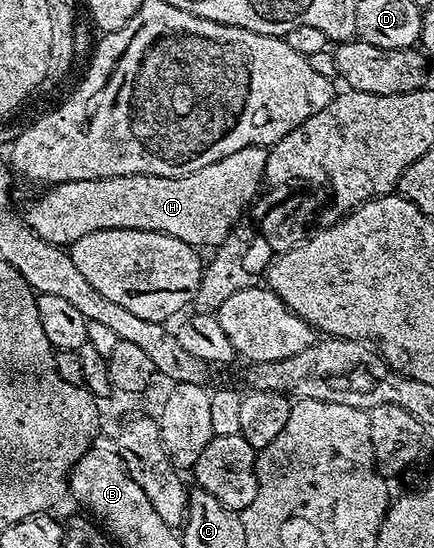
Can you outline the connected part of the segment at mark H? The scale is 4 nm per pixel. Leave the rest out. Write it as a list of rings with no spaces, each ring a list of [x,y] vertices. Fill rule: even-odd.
[[[250,146],[186,177],[127,175],[58,183],[29,205],[26,222],[38,237],[62,248],[96,231],[138,229],[178,237],[178,241],[186,241],[197,249],[215,249],[241,222],[240,214],[262,187],[267,156],[265,148]]]

